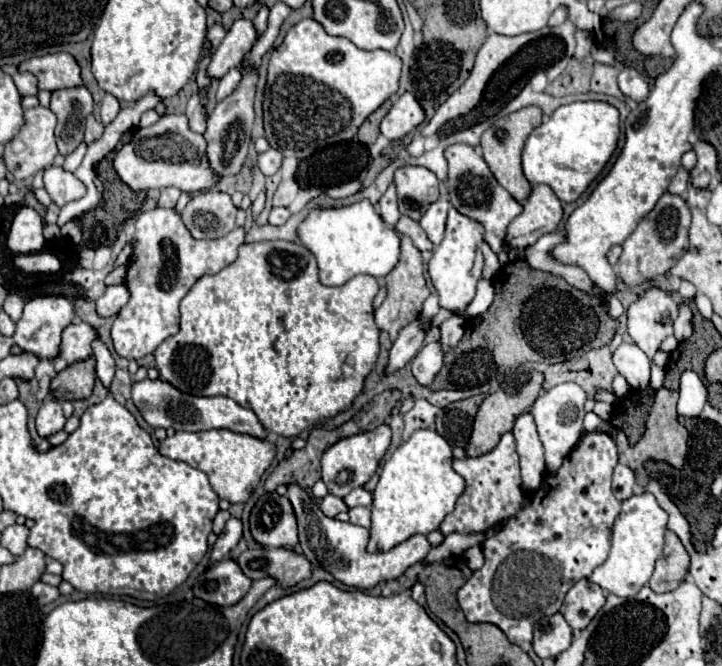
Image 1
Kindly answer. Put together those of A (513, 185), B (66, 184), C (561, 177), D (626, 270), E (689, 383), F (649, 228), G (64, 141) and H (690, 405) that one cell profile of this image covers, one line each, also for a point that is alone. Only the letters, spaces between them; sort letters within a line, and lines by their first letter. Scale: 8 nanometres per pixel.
A
B
C
D F
E H
G

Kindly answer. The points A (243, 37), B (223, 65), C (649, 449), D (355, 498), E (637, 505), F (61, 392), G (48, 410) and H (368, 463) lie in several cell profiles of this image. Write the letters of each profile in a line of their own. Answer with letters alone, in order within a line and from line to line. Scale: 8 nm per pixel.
A B
C
D
E
F
G
H

